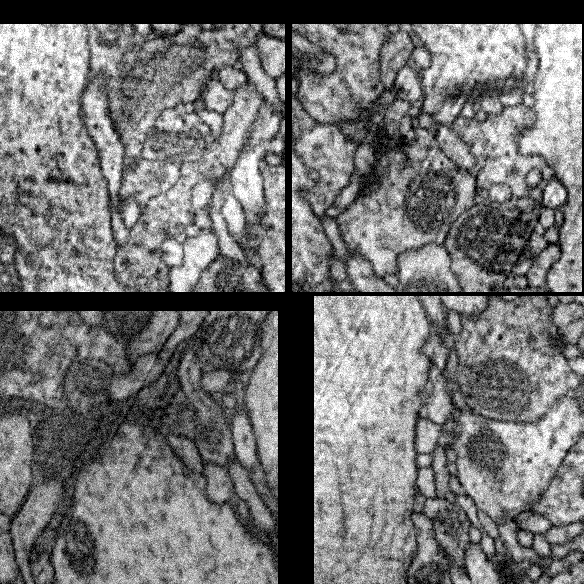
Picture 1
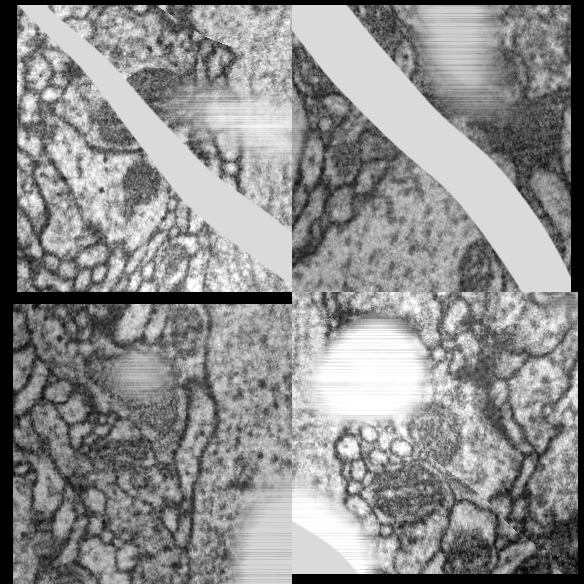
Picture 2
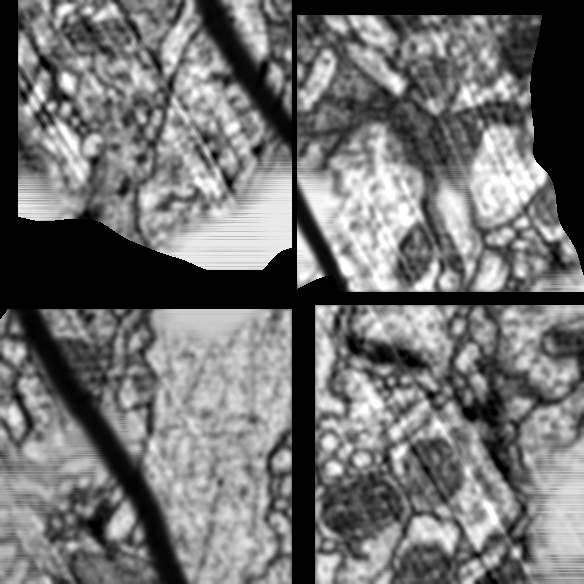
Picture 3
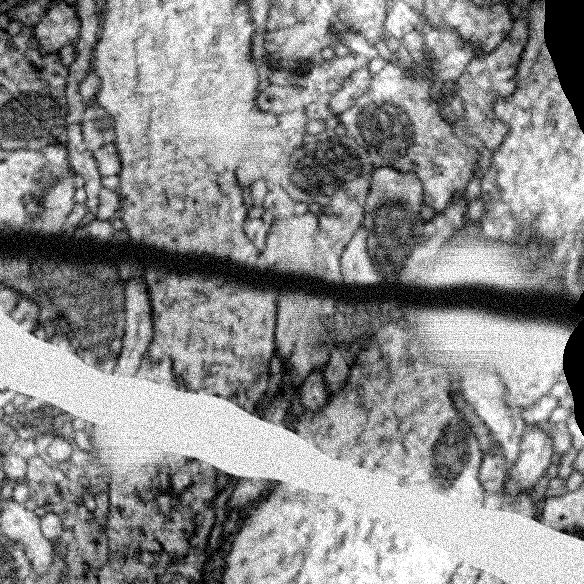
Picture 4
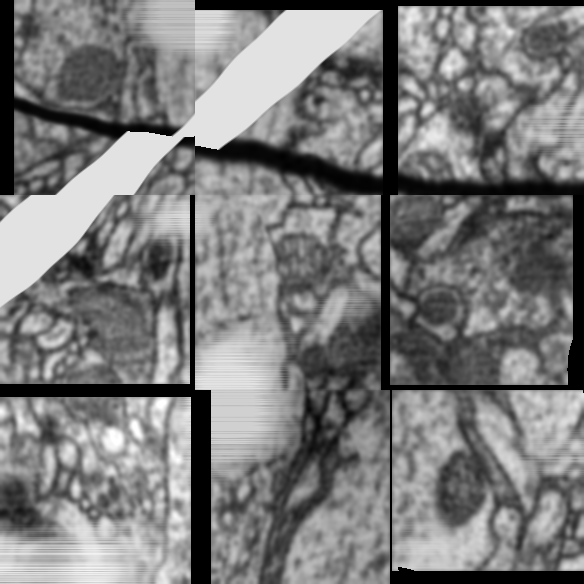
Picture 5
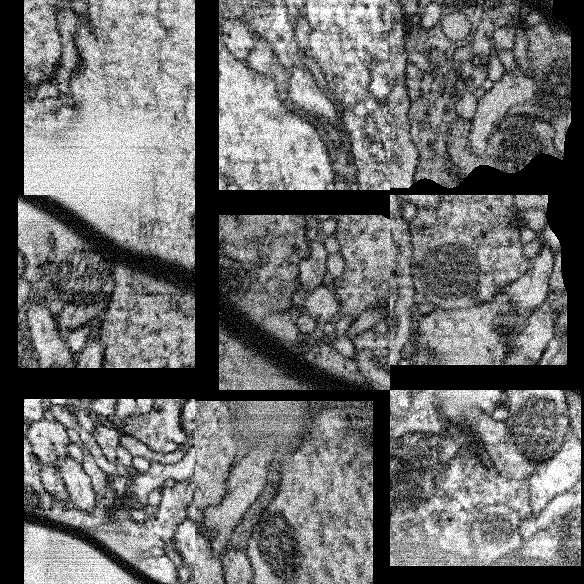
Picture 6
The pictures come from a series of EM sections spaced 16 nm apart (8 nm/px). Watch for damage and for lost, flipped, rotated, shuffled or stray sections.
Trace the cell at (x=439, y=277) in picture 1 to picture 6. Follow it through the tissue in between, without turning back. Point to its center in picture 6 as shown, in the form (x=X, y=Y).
(x=536, y=409)

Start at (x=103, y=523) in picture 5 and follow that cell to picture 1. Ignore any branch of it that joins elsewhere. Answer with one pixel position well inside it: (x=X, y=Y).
(x=172, y=251)

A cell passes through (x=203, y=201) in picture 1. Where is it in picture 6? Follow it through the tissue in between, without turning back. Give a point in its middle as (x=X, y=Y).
(x=503, y=39)

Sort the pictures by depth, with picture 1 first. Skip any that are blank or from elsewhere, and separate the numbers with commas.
1, 2, 3, 4, 5, 6

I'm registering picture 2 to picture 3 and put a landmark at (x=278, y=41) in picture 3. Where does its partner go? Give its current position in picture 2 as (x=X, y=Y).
(x=312, y=111)

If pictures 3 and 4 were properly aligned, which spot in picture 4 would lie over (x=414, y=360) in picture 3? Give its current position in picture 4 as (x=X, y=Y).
(x=347, y=29)

